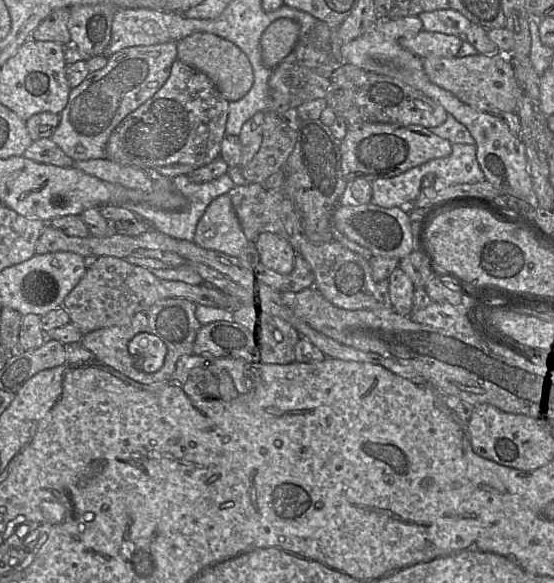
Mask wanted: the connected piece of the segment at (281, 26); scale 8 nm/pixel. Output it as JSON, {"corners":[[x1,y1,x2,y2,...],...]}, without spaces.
{"corners":[[288,18,273,21,260,38,262,62,275,69,294,49,300,38,298,23]]}

